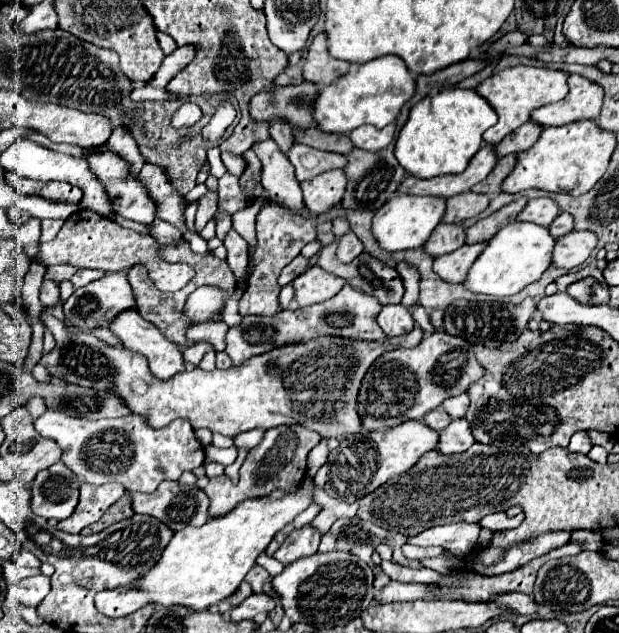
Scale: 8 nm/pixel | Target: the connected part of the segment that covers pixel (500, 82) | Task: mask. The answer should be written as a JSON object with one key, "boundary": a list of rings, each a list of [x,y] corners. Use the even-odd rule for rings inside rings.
{"boundary":[[[533,65],[507,67],[503,71],[491,75],[489,79],[485,79],[477,87],[477,93],[483,95],[499,115],[497,125],[493,125],[483,135],[485,143],[497,145],[505,135],[513,133],[523,123],[527,123],[531,119],[531,111],[533,109],[549,105],[549,103],[555,103],[555,101],[561,101],[569,91],[567,79],[569,79],[569,73],[565,73],[565,71],[555,71],[555,69],[549,69],[549,67],[533,67]]]}

